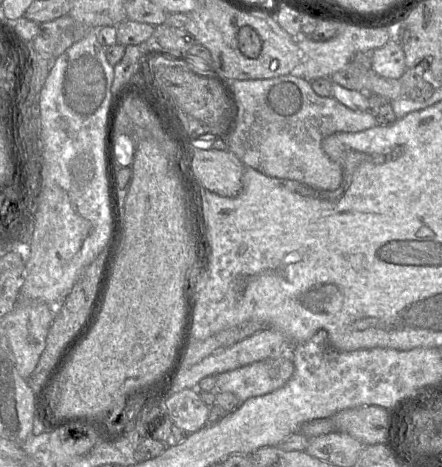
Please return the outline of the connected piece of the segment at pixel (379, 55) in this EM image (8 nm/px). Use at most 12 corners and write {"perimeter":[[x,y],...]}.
{"perimeter":[[395,38],[373,51],[371,70],[400,79],[406,69]]}

